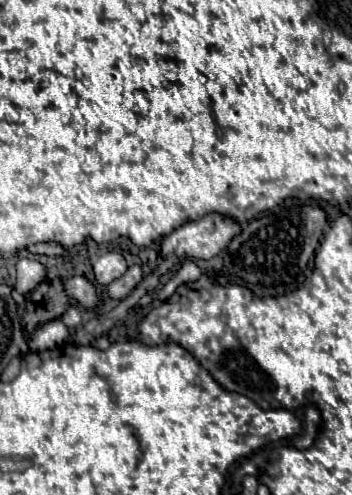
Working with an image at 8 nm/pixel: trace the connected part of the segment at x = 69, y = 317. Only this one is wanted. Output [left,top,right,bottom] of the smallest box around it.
[61,306,81,328]

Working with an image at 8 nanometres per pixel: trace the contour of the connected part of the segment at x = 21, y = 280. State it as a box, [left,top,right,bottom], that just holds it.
[15,260,47,296]

